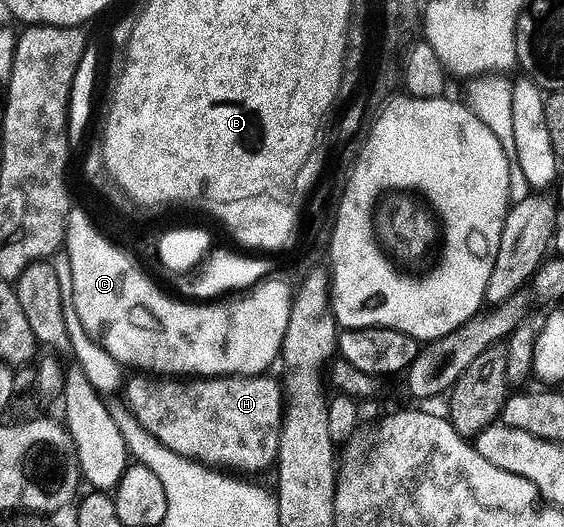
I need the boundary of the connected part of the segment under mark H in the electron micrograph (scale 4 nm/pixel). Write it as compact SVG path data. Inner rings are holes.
M136 374L133 377L133 380L131 377L126 384L126 389L128 388L128 408L132 411L129 412L131 419L139 422L154 438L158 438L158 442L162 442L162 446L174 450L174 454L185 456L188 460L197 461L213 470L231 470L236 474L244 474L240 472L264 472L271 464L273 467L277 463L280 454L280 432L284 428L286 411L286 392L279 379L271 380L271 375L268 374L263 376L218 376L215 378L188 379L153 378L148 374Z

